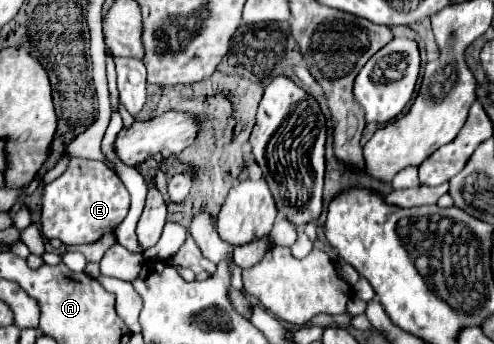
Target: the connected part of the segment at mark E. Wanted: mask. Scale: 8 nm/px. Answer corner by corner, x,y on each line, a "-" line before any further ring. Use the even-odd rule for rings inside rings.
72,158
68,162
68,168
64,170
62,176
58,176
54,182
44,186
44,196
42,196
42,234
52,240
58,238
62,244
92,244
100,240
104,234
114,232
116,226
126,218
130,208
130,194
124,186
124,182
110,170
106,164
98,160
88,160
88,158

